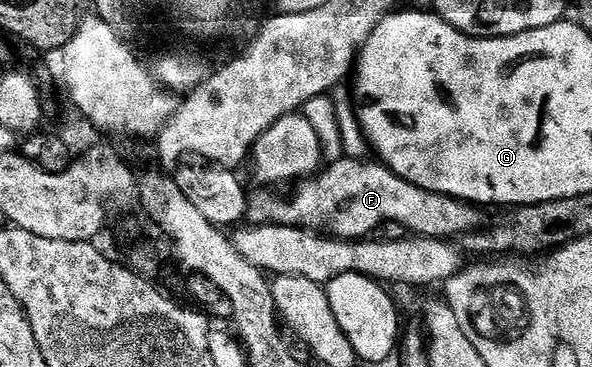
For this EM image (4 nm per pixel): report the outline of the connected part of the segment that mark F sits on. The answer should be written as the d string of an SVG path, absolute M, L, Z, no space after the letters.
M343 159L327 164L317 175L303 180L302 185L291 197L273 197L273 192L258 191L248 201L248 221L253 225L294 225L297 229L325 231L343 241L366 239L373 234L380 223L404 223L404 227L419 237L437 237L439 239L461 239L468 233L476 233L483 228L483 210L469 201L458 201L455 197L445 197L432 191L424 191L396 175L381 163L365 165L362 159Z

